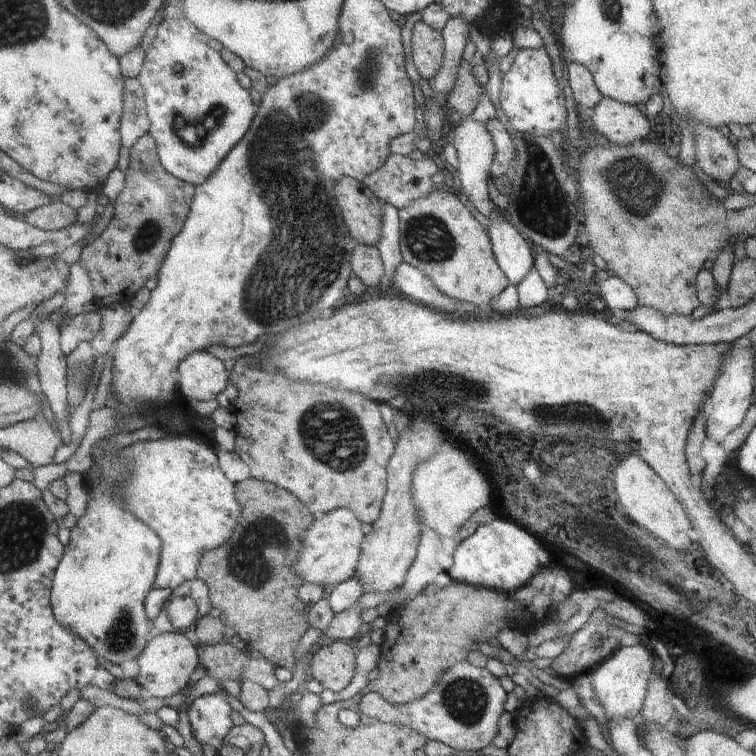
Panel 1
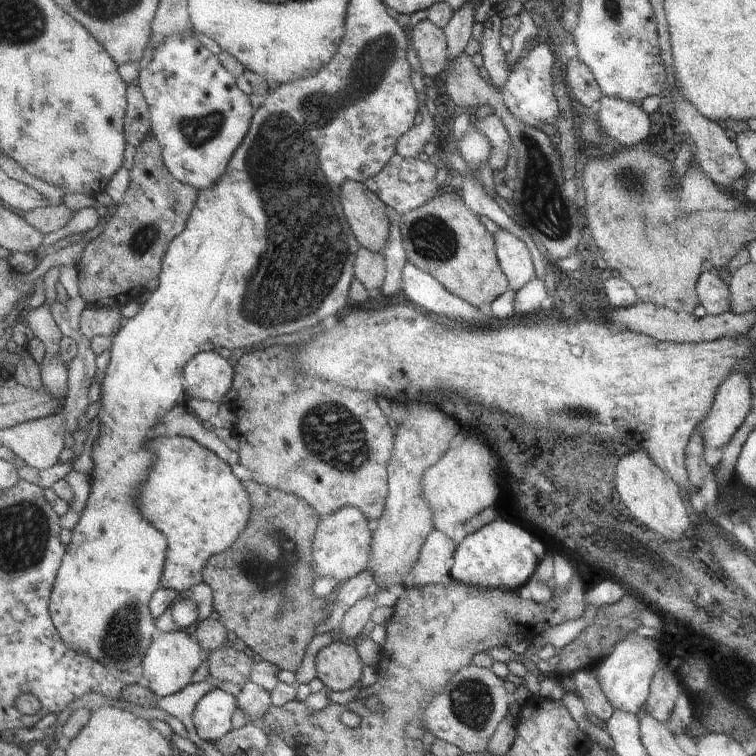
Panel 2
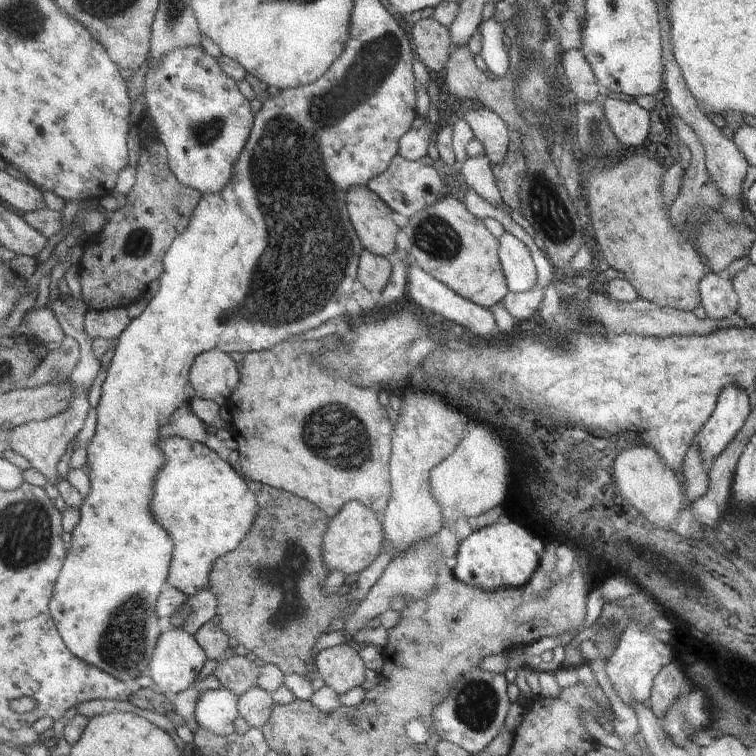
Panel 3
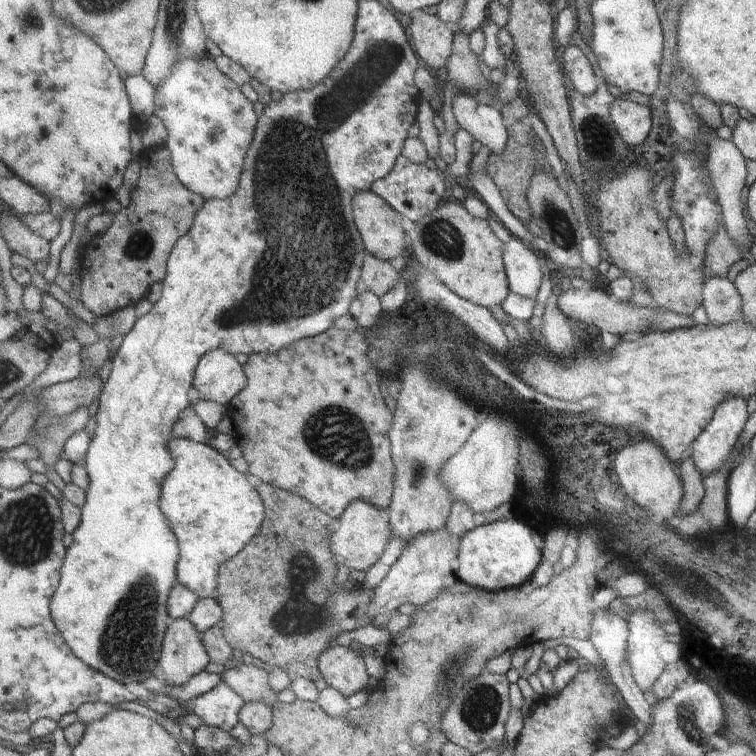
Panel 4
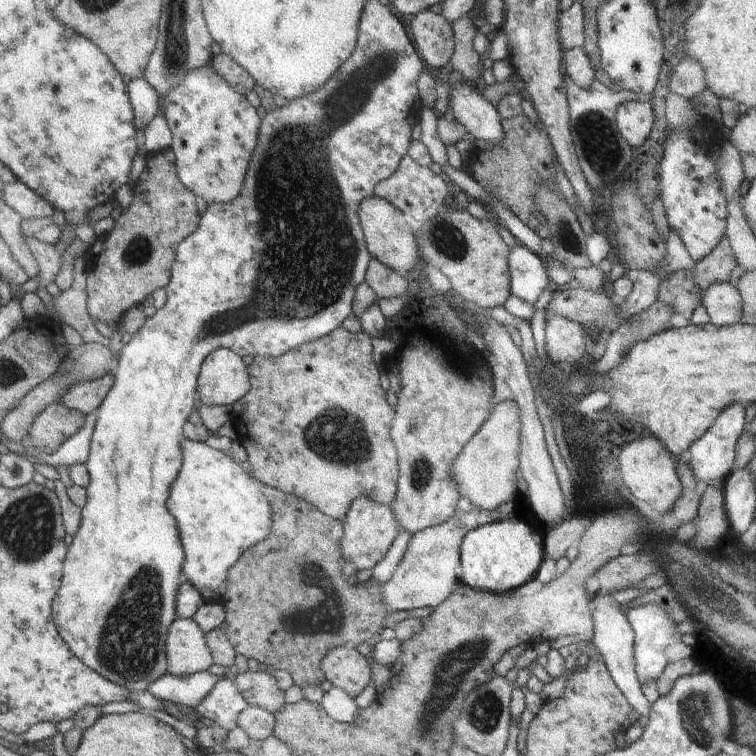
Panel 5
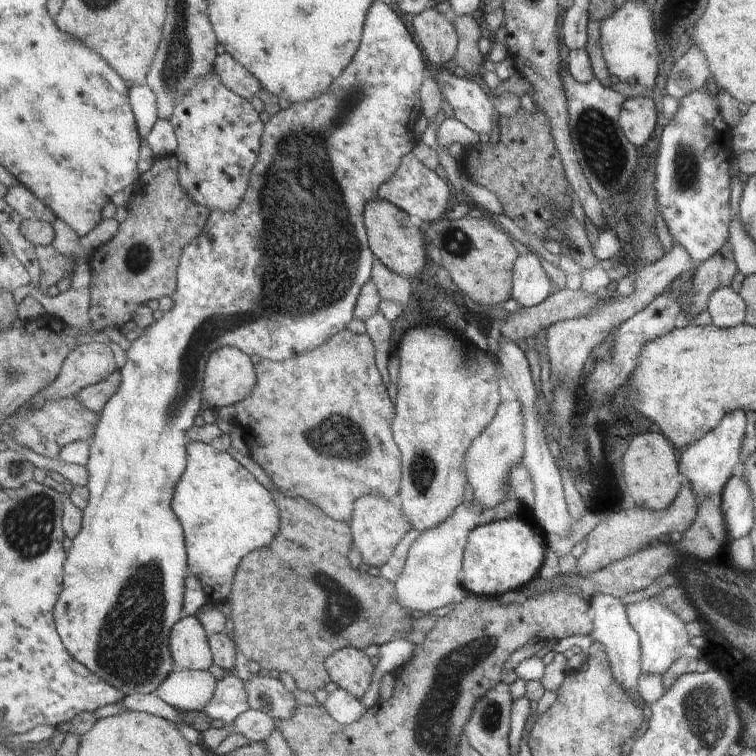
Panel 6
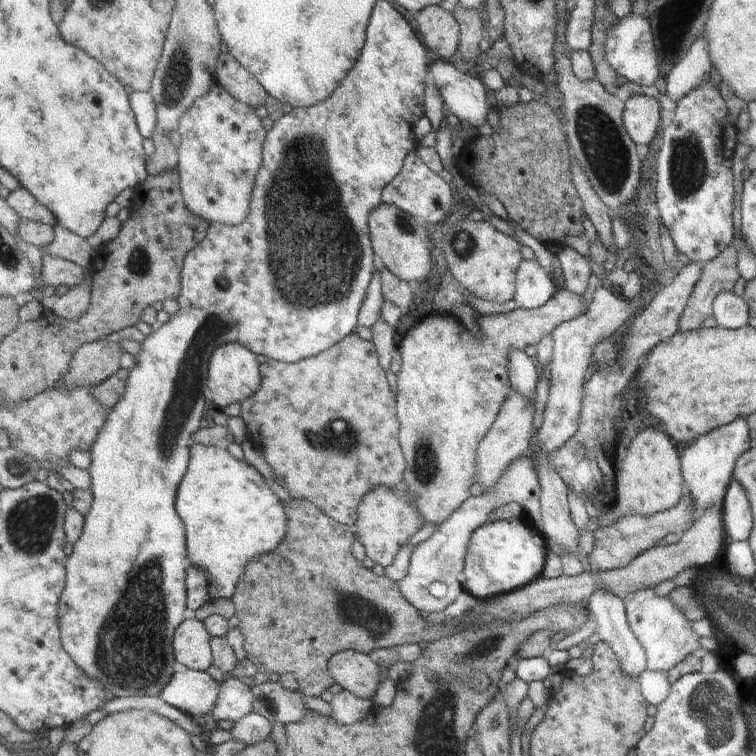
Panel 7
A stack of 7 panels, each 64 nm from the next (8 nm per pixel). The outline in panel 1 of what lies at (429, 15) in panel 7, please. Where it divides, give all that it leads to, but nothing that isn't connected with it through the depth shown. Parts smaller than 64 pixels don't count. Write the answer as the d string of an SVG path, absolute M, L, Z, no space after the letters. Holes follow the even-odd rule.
M417 21L412 28L412 49L415 66L422 78L435 78L445 60L444 33L430 27L425 21Z

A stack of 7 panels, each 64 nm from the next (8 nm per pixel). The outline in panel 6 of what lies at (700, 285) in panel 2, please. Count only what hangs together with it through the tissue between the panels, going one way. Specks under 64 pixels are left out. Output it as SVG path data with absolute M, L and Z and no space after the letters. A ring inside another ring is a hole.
M720 287L711 293L706 310L711 322L721 328L731 328L744 322L746 311L743 299L730 287Z

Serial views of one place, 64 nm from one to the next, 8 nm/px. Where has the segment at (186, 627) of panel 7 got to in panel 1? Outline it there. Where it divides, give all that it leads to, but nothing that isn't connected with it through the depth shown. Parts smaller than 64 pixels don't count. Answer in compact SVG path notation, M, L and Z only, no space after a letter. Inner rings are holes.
M154 633L138 658L140 668L135 680L142 686L147 695L168 698L179 694L191 682L191 675L201 662L199 648L182 633Z

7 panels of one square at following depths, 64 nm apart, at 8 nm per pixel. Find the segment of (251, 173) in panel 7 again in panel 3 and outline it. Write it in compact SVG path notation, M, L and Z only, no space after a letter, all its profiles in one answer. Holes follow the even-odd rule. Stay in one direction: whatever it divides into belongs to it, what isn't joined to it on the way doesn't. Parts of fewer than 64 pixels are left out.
M203 47L176 48L173 52L164 56L162 63L155 71L146 74L146 100L149 112L156 126L157 140L161 141L168 148L168 163L175 173L175 176L184 185L197 189L203 195L217 194L223 191L234 176L234 166L240 159L245 145L248 143L257 114L253 113L253 110L251 110L251 102L241 94L241 90L239 90L239 86L237 86L237 81L233 80L232 77L221 68L218 58L208 54Z

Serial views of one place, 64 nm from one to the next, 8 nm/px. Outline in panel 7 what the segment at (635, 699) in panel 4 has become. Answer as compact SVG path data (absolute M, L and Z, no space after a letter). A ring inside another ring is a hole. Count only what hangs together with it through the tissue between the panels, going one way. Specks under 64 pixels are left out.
M598 589L587 602L587 608L591 611L591 615L596 622L595 634L599 641L611 646L613 652L616 653L617 660L620 661L623 672L629 678L638 678L639 674L646 670L645 656L643 648L637 640L637 634L633 632L633 628L630 626L625 600L615 594Z

